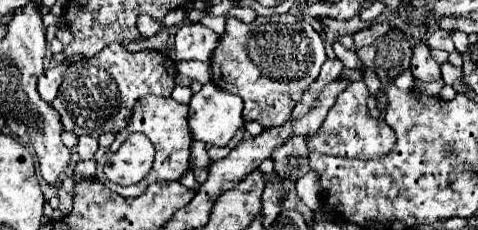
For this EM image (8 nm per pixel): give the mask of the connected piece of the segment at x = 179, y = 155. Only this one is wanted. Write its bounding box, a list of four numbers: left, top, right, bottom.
[97,95,191,197]

